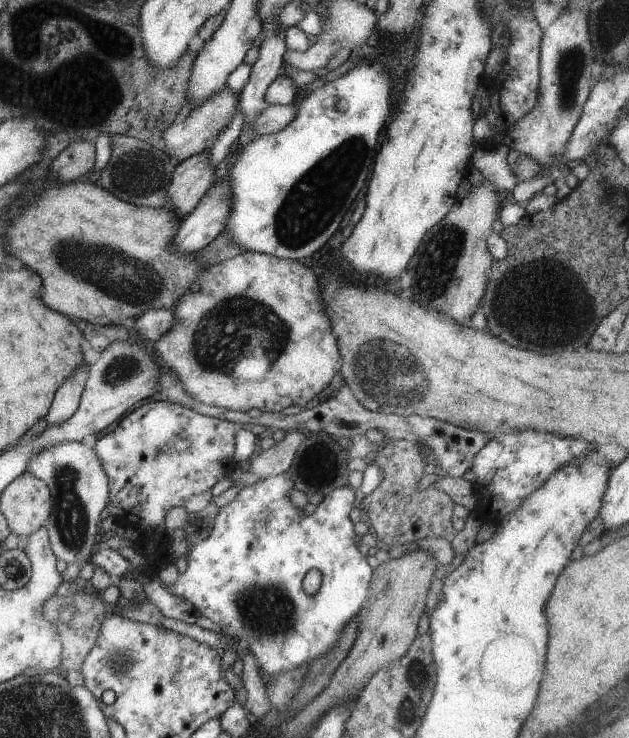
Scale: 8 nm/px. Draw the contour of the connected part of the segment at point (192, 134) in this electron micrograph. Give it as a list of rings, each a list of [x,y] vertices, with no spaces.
[[[230,86],[222,88],[218,94],[208,98],[204,104],[198,104],[193,108],[184,122],[174,123],[164,134],[164,151],[173,157],[177,162],[181,162],[194,154],[208,151],[216,142],[219,134],[226,129],[239,110],[240,92],[234,92]]]

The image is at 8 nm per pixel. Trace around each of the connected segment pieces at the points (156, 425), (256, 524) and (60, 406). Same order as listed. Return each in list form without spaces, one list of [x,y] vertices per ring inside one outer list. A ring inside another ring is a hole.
[[[153,401],[127,413],[114,430],[110,430],[97,441],[91,441],[110,480],[108,512],[115,516],[119,525],[134,526],[137,529],[140,536],[132,544],[136,552],[148,555],[143,543],[144,532],[150,534],[150,530],[164,525],[164,518],[172,508],[185,506],[191,496],[211,490],[218,484],[218,480],[233,474],[237,469],[234,462],[235,436],[241,428],[240,423],[204,416],[180,404]]]
[[[283,472],[279,475],[274,475],[256,482],[255,484],[242,487],[236,494],[236,498],[232,502],[228,502],[226,506],[220,507],[218,514],[215,516],[215,521],[212,527],[212,532],[204,539],[195,544],[188,551],[187,554],[187,568],[180,573],[180,576],[176,578],[174,586],[167,588],[170,594],[178,596],[178,598],[184,598],[186,602],[192,603],[194,612],[198,617],[206,616],[210,618],[214,624],[220,626],[222,633],[236,638],[236,640],[246,642],[248,650],[255,657],[257,667],[261,674],[261,678],[266,680],[274,680],[278,678],[280,674],[288,672],[288,670],[294,670],[298,666],[304,666],[304,664],[310,664],[316,656],[320,654],[326,654],[334,648],[334,644],[338,644],[342,632],[346,630],[346,624],[354,618],[354,614],[359,614],[359,610],[364,606],[366,599],[368,598],[368,589],[370,588],[370,581],[372,580],[373,569],[368,560],[364,557],[360,550],[358,550],[359,536],[355,531],[355,523],[350,519],[349,514],[356,505],[356,490],[349,484],[336,488],[323,499],[323,501],[317,506],[315,512],[312,512],[310,516],[304,514],[302,509],[296,508],[290,504],[290,492],[292,492],[292,478],[290,478],[290,472]],[[310,568],[318,568],[323,576],[322,588],[316,592],[316,594],[309,595],[304,592],[303,578],[306,576],[306,572]]]
[[[86,361],[82,362],[82,366],[78,366],[64,382],[62,386],[55,392],[50,410],[46,416],[47,426],[58,426],[62,422],[66,422],[76,410],[88,380],[88,370],[90,365]]]

